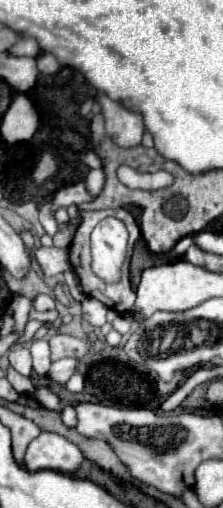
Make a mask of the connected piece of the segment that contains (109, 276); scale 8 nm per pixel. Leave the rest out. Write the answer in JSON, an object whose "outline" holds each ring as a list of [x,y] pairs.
{"outline":[[[104,218],[92,230],[90,248],[92,248],[92,272],[104,282],[120,282],[122,262],[126,258],[128,230],[118,218]]]}

